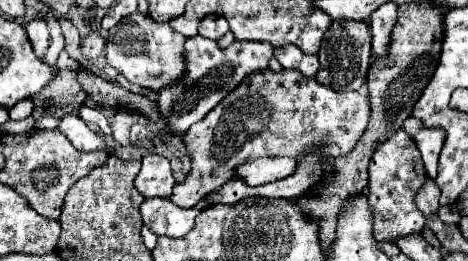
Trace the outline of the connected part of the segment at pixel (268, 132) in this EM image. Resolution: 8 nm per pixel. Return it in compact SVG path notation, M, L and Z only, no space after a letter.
M265 71L253 73L235 91L231 91L207 117L195 127L187 129L183 135L183 147L191 157L191 171L183 183L177 183L171 193L175 205L189 209L195 207L199 199L217 191L227 179L233 177L235 169L245 161L259 157L293 157L301 159L303 153L315 147L315 143L325 141L323 155L339 157L347 155L367 129L369 101L365 95L337 93L329 87L319 85L315 77L305 79L299 71L281 73Z

